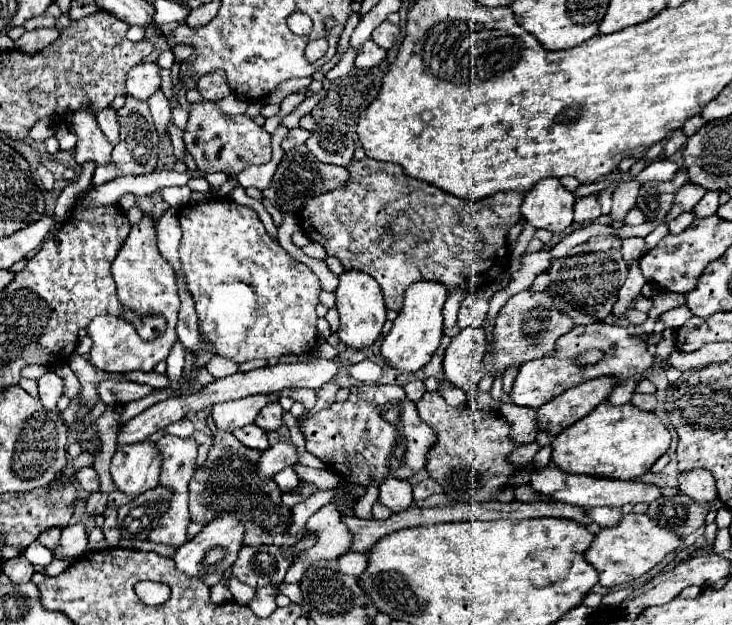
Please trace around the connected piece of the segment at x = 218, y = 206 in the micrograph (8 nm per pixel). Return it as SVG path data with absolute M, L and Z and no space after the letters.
M209 198L207 202L197 202L197 204L189 204L181 210L179 214L179 220L181 220L181 230L183 230L183 238L181 238L181 244L179 244L179 256L181 256L181 264L183 264L183 272L185 272L185 278L187 278L187 284L189 284L189 292L193 294L193 300L195 300L195 308L197 308L197 316L199 316L199 330L203 334L203 338L211 344L207 350L201 350L201 352L193 352L191 354L191 372L183 372L183 378L193 382L197 378L195 374L195 368L207 368L207 362L211 356L223 356L223 358L229 358L237 364L243 364L243 362L249 362L253 358L279 358L283 354L309 354L313 352L313 348L317 346L317 314L315 314L315 306L319 304L319 280L317 276L301 262L297 262L295 258L291 258L277 242L273 242L269 238L269 234L265 232L263 228L263 222L259 220L257 212L249 206L241 206L237 204L235 200L231 198Z

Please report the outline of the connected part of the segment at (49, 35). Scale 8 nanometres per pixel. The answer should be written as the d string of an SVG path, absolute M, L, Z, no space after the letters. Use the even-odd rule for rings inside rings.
M39 28L39 30L25 32L19 40L15 40L15 50L25 54L41 52L45 46L49 46L57 38L57 34L59 34L57 28Z

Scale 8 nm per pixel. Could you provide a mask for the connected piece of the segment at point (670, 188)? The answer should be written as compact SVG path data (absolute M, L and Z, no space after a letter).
M681 168L673 180L669 182L645 182L639 190L637 206L645 214L647 220L657 220L659 224L665 224L665 218L673 206L677 190L689 182L687 170Z

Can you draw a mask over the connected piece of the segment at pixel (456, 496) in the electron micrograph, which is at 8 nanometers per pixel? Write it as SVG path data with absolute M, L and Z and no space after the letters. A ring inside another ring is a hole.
M433 390L425 392L417 402L419 416L431 424L437 432L437 444L431 448L425 470L439 482L445 494L453 500L487 500L507 486L509 476L515 468L507 462L509 452L517 446L509 440L509 424L499 412L485 412L471 408L471 404L461 404L457 408L449 406L443 396Z

